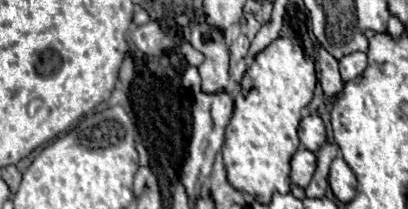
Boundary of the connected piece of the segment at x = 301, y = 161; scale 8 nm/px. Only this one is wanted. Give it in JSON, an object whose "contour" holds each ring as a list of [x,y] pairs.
{"contour":[[[308,149],[296,151],[292,157],[292,175],[290,175],[292,183],[306,189],[314,171],[316,171],[316,155]]]}

